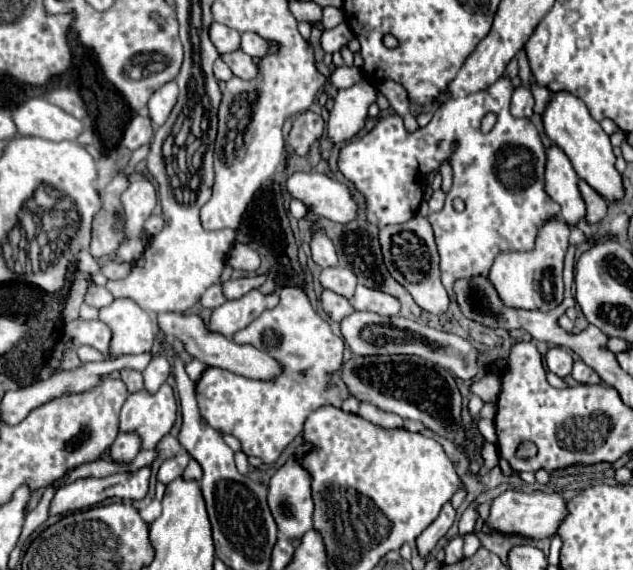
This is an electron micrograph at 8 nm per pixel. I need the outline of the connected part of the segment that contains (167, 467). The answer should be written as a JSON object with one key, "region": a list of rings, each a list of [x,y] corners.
{"region":[[[178,452],[178,454],[180,454],[180,456],[172,456],[172,458],[168,458],[168,460],[164,460],[164,462],[160,464],[160,470],[158,470],[158,480],[160,480],[160,482],[170,484],[172,480],[176,480],[176,478],[182,476],[182,472],[184,472],[190,456],[188,456],[186,452]]]}

